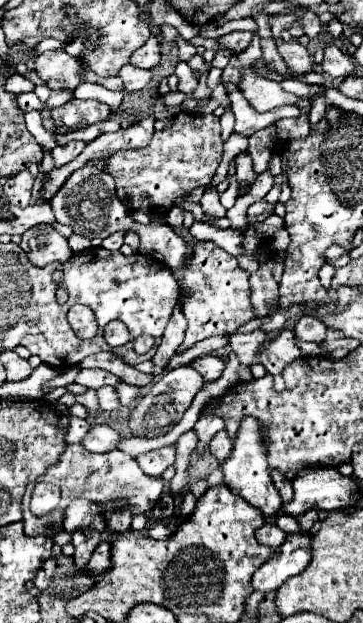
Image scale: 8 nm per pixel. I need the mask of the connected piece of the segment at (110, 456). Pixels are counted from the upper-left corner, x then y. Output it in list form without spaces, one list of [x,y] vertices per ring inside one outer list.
[[[68,445],[64,455],[60,457],[58,465],[48,469],[42,477],[38,477],[38,481],[58,485],[62,491],[62,501],[46,517],[32,515],[30,501],[22,501],[22,513],[24,513],[22,521],[24,521],[26,535],[56,533],[62,527],[62,517],[64,517],[64,509],[68,507],[68,501],[72,501],[74,497],[84,497],[84,499],[90,499],[100,505],[106,505],[112,501],[114,507],[100,507],[100,509],[108,521],[108,529],[122,533],[122,531],[130,529],[130,521],[136,513],[146,513],[156,505],[156,501],[160,499],[162,489],[164,489],[164,483],[160,479],[148,477],[146,473],[142,473],[142,469],[138,467],[134,457],[126,457],[126,453],[102,453],[102,455],[90,453],[82,445]]]

